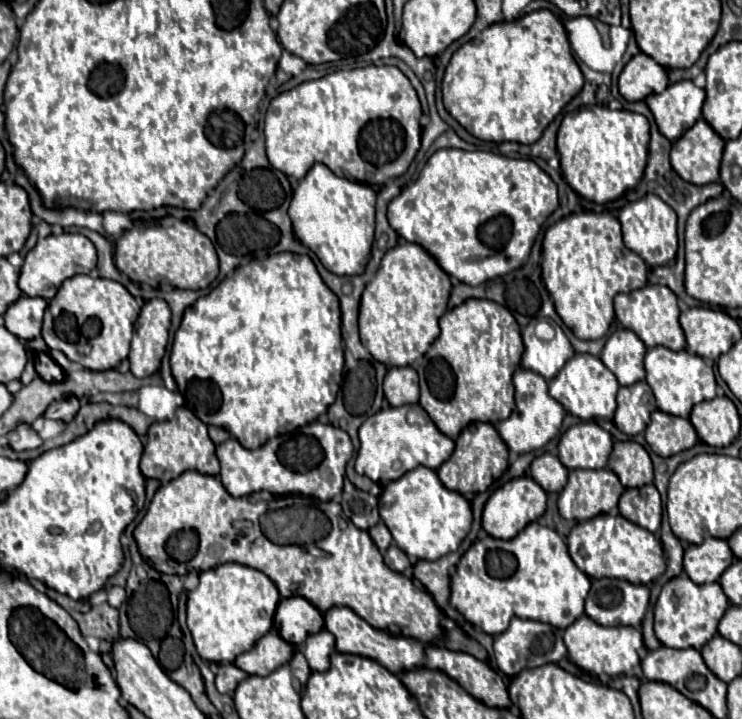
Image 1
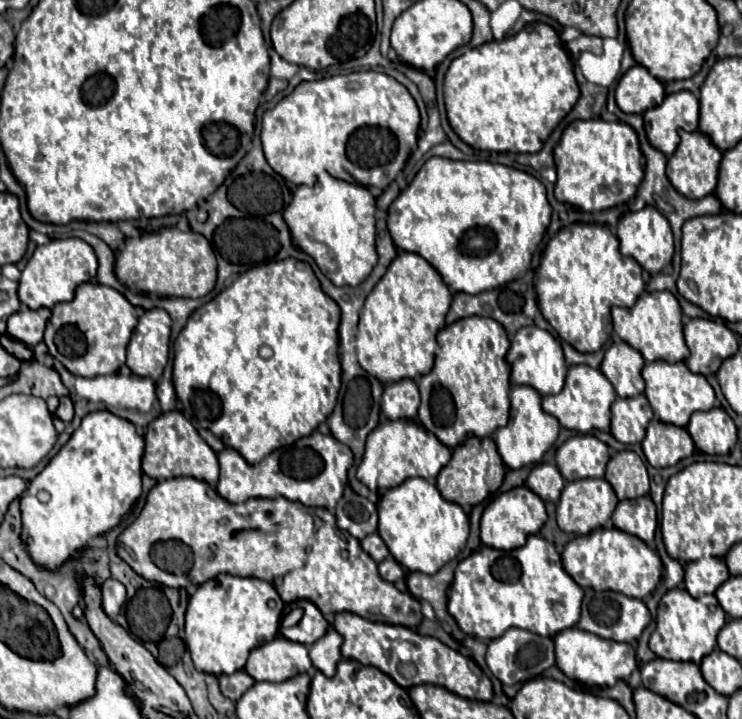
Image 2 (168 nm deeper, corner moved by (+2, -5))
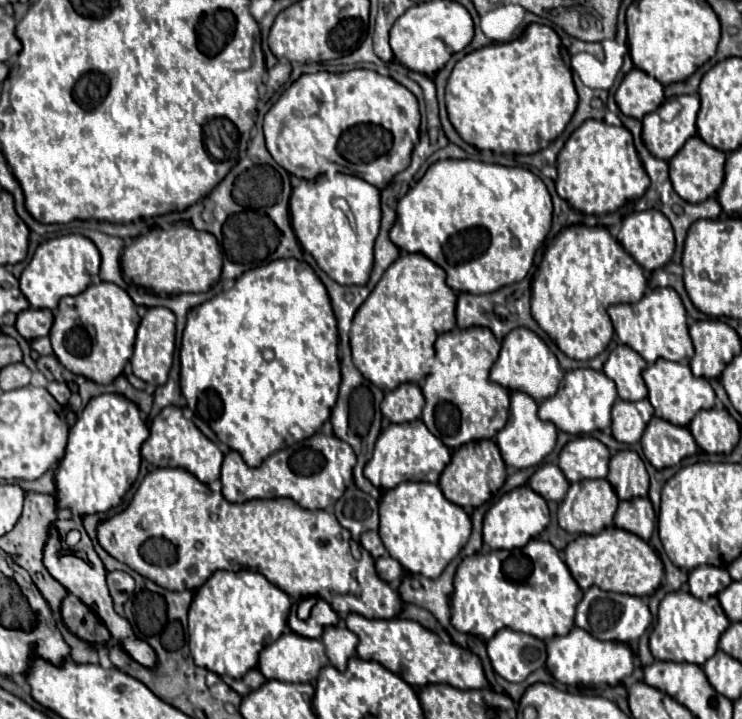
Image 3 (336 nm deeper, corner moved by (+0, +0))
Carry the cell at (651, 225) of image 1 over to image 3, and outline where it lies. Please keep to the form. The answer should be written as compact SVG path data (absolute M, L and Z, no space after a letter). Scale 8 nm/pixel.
M660 210L634 212L624 218L618 242L646 270L658 270L674 254L674 232Z

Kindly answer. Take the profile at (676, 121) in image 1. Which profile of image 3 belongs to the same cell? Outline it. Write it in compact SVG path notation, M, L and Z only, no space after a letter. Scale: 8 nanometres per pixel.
M690 94L676 96L674 100L682 104L682 110L672 122L664 122L658 112L650 112L642 120L642 138L646 148L662 160L670 160L684 146L684 142L696 134L696 114L700 100Z

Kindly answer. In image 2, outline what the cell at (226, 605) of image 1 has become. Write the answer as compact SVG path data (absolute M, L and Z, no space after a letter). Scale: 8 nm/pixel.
M222 573L216 575L216 579L202 583L190 597L186 609L186 645L194 667L212 675L240 671L252 649L278 635L282 609L284 603L280 595L262 579Z

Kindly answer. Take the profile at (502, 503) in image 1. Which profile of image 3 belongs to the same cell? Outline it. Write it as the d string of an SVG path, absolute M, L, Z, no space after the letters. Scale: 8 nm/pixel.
M520 486L510 492L506 492L498 502L492 504L492 510L488 508L484 516L484 542L490 548L518 548L524 546L528 540L536 538L550 522L550 512L546 506L546 500L530 490L530 486Z

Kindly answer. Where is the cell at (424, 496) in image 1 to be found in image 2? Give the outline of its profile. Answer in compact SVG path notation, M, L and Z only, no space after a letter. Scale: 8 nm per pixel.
M406 479L402 485L388 489L378 501L378 533L372 533L360 541L362 549L380 563L390 553L408 571L434 575L444 563L452 561L466 545L468 517L460 505L446 501L434 483L426 479Z

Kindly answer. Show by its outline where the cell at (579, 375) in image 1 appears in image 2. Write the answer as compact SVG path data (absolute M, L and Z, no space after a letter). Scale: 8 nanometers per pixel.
M572 365L568 369L564 389L558 395L546 395L542 399L542 409L556 417L562 427L578 433L590 433L592 429L610 431L610 405L614 399L616 391L600 369L592 369L588 365Z

